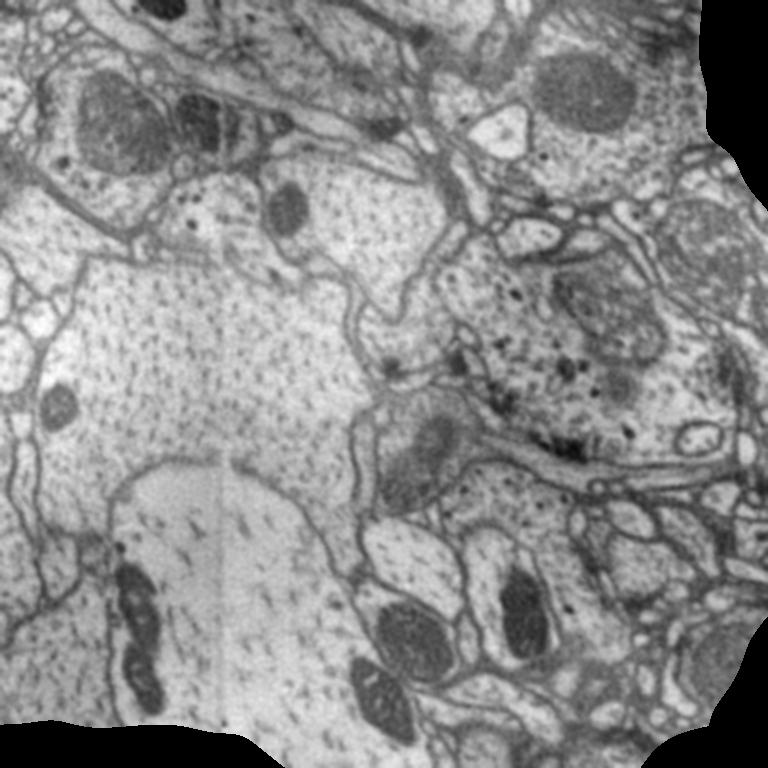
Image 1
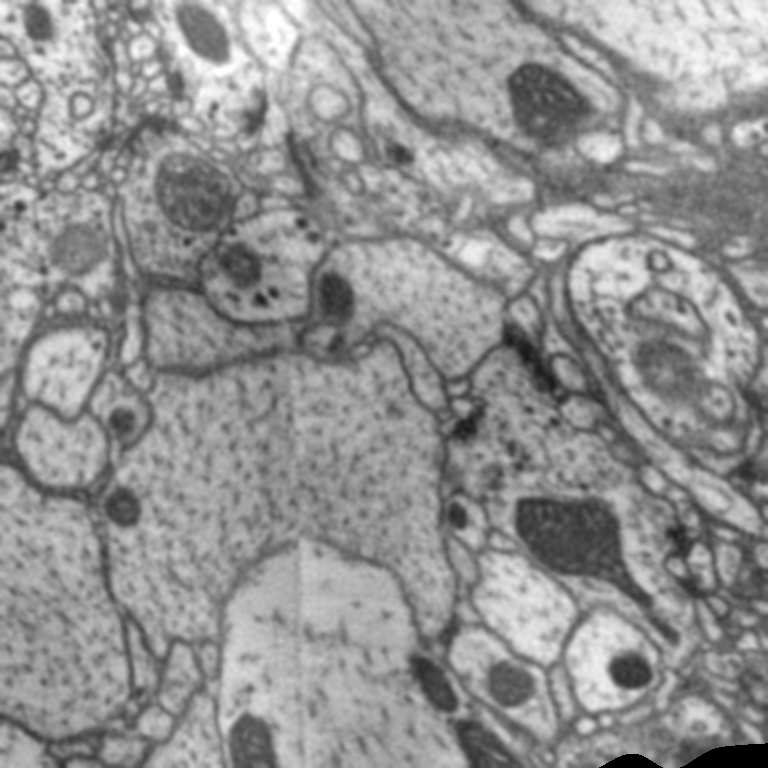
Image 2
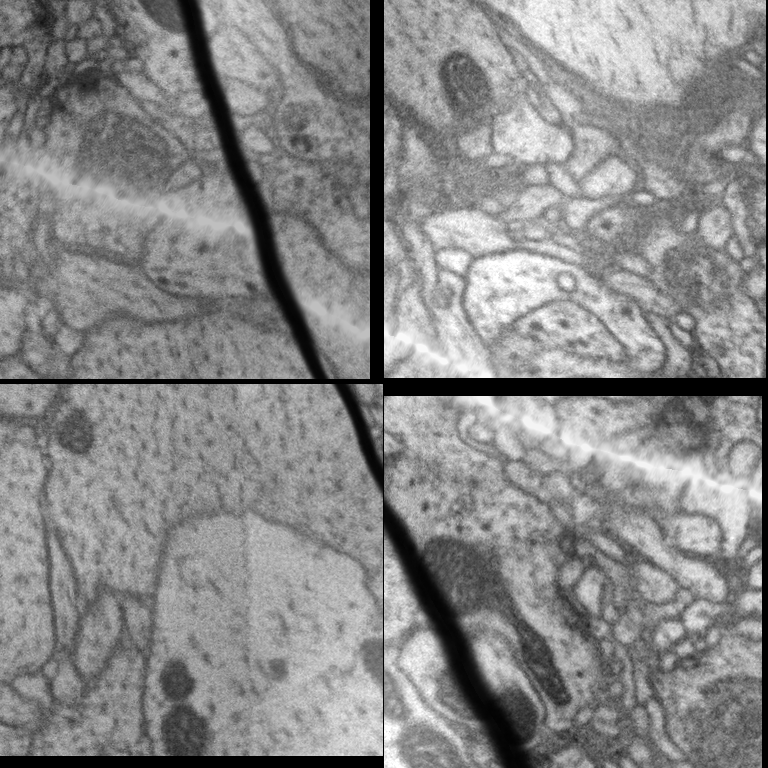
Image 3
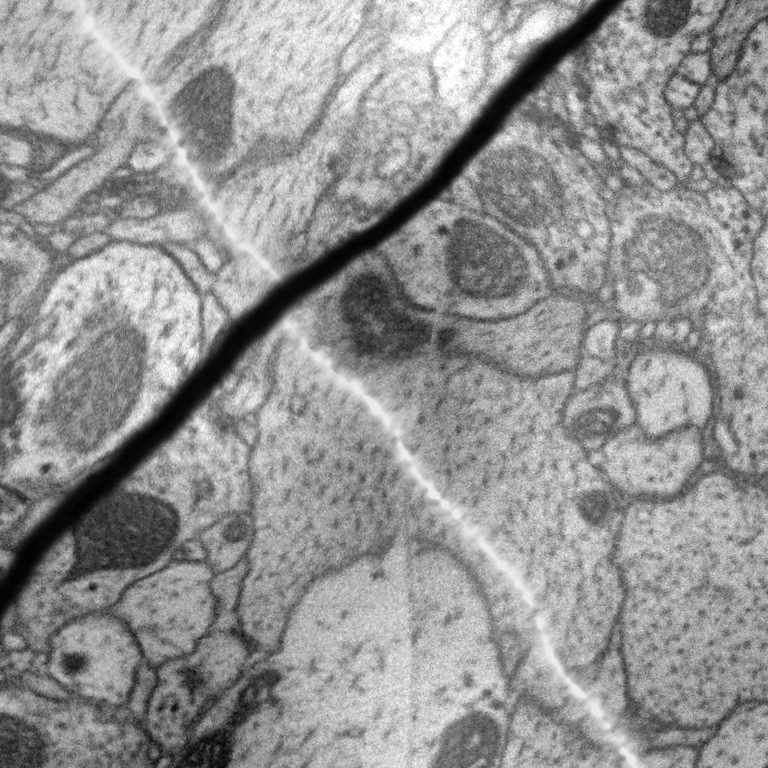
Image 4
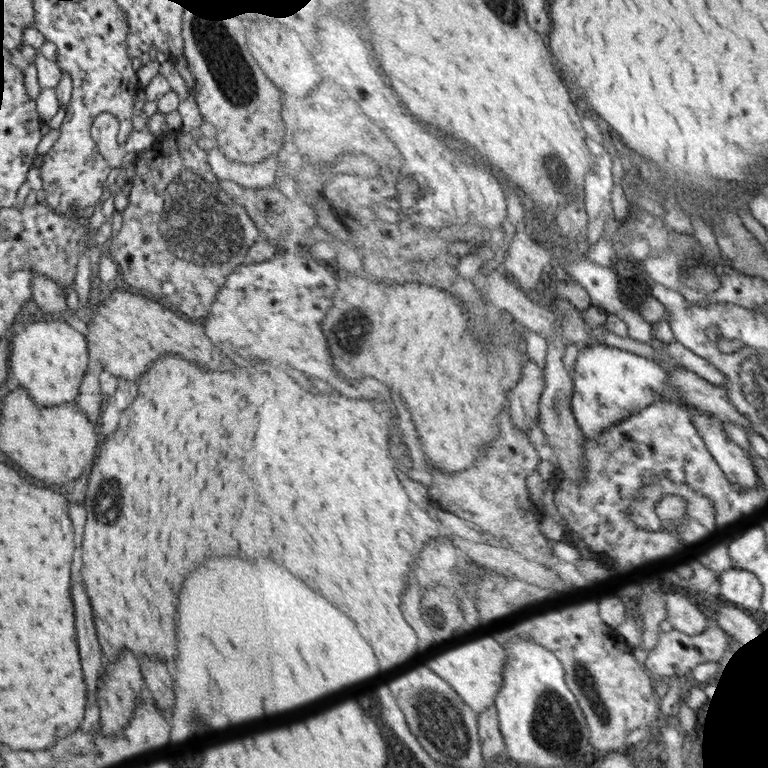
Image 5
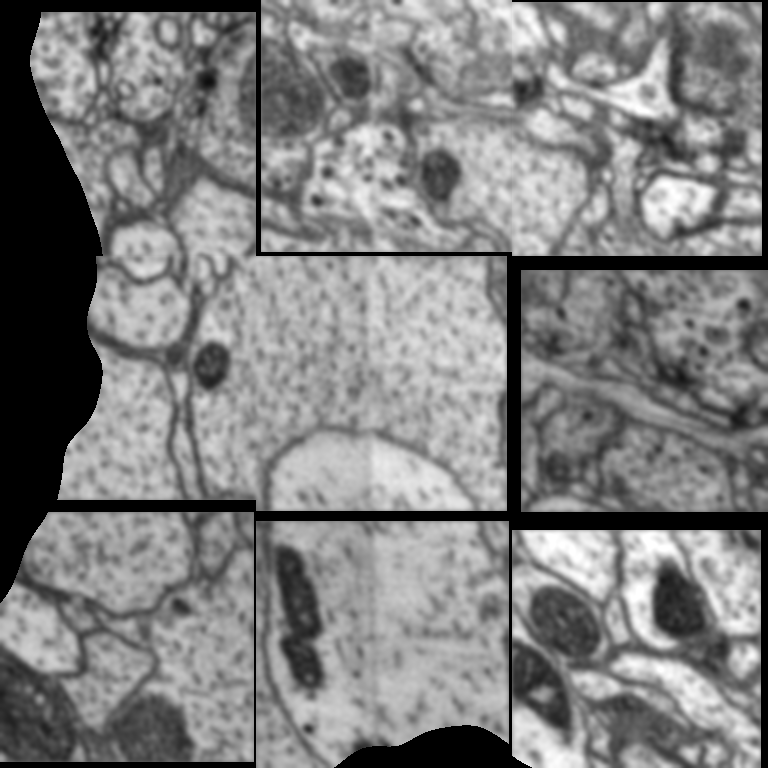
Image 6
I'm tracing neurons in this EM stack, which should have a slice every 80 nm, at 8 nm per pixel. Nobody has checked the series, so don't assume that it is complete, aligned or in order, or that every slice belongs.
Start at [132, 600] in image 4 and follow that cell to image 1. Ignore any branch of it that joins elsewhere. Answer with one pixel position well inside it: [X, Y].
[410, 559]

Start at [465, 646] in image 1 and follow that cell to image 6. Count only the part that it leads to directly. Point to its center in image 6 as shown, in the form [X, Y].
[617, 621]

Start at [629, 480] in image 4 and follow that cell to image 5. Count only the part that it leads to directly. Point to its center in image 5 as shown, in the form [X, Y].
[61, 443]

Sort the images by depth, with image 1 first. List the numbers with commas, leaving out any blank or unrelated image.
1, 6, 5, 3, 2, 4

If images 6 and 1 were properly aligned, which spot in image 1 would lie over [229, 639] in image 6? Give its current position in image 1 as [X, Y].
[74, 682]

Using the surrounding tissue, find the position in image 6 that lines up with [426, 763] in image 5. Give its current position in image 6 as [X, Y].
[553, 667]

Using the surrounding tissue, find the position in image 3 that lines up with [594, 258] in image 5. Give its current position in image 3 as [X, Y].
[499, 162]

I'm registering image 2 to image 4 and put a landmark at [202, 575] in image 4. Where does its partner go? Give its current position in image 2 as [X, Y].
[494, 569]

